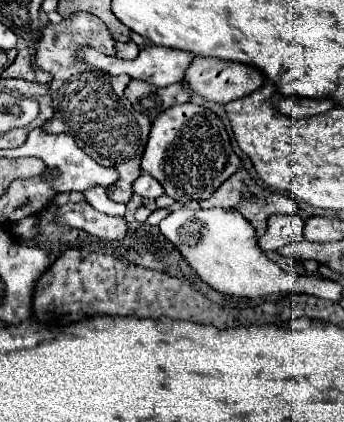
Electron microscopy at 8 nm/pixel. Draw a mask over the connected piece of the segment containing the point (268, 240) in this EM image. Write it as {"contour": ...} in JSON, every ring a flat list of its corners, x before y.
{"contour":[[285,214,269,216,267,230,259,238,261,250,275,252,291,242,303,240,303,226,305,226,305,222,297,214,293,214,293,216,285,216]]}

